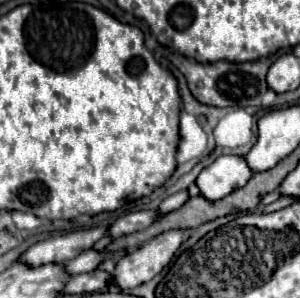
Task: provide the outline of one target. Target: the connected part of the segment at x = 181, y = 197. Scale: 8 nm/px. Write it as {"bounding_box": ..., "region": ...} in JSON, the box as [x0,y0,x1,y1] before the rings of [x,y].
{"bounding_box":[160,189,190,213],"region":[[[184,189],[184,191],[178,191],[178,193],[174,193],[174,195],[170,195],[170,197],[166,197],[166,199],[162,201],[162,205],[160,205],[160,211],[162,211],[162,213],[170,213],[170,211],[174,211],[174,209],[182,207],[182,205],[184,205],[188,199],[190,199],[190,195],[188,195],[188,189]]]}

